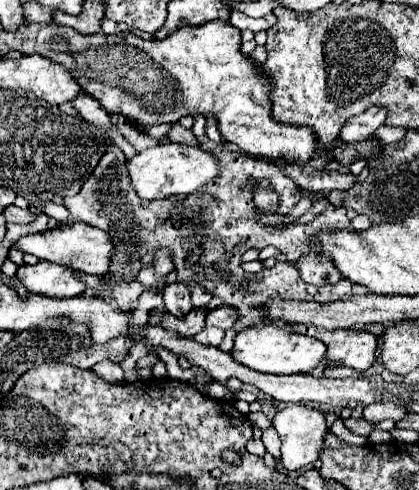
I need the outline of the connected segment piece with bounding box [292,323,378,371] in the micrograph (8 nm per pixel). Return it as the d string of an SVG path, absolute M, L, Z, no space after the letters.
M292 325L292 331L320 339L328 351L326 357L330 361L340 361L346 367L354 367L358 371L366 371L374 365L378 339L370 331L354 331L354 329L322 329L316 325Z

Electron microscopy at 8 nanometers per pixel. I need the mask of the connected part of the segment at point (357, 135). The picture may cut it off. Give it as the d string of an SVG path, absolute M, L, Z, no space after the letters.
M370 107L368 111L348 119L348 123L344 123L344 127L340 131L340 139L346 143L366 141L378 127L384 125L384 119L386 119L384 107Z

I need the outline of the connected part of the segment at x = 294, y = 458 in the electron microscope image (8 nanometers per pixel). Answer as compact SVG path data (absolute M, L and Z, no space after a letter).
M300 403L290 405L276 413L272 425L282 439L282 463L288 471L298 471L306 465L314 465L314 461L320 459L320 451L324 449L324 437L328 433L328 425L326 425L324 413L320 409L306 407Z

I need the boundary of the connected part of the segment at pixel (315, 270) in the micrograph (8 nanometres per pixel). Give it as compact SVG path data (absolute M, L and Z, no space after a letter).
M318 251L302 255L296 263L296 269L310 285L334 285L340 281L340 271L332 267L332 259L324 259L324 255L320 255Z

